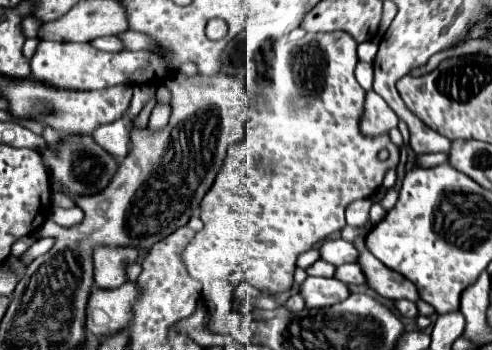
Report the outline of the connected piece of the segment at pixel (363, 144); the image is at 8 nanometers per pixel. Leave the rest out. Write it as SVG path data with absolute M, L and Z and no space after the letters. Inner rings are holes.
M307 33L293 43L275 41L271 47L273 57L265 71L261 73L259 67L257 73L247 73L251 99L247 137L227 149L223 167L201 201L205 227L181 255L191 277L201 283L223 279L233 287L247 281L255 289L273 295L289 291L297 267L295 257L331 233L341 231L345 227L345 207L357 199L371 197L381 187L387 169L399 165L399 149L389 137L365 137L359 131L365 89L355 79L357 45L349 33ZM381 149L389 151L387 161L377 159ZM251 155L271 155L271 171L255 167Z

